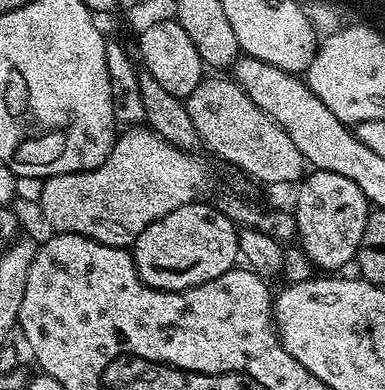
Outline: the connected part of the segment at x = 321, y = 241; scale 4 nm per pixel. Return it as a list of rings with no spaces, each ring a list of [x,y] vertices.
[[[324,170],[308,173],[297,189],[299,195],[293,205],[295,232],[298,245],[309,256],[311,263],[323,272],[339,272],[342,266],[352,265],[359,251],[361,236],[365,236],[369,213],[365,192],[361,192],[355,181]]]

